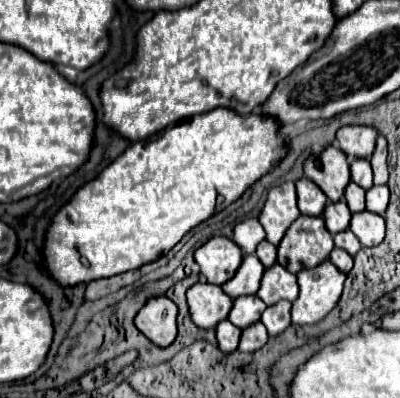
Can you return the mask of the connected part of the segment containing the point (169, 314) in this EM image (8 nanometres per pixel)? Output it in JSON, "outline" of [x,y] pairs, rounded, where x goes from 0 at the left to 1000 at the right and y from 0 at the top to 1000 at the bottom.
{"outline":[[[415,744],[380,749],[340,794],[345,829],[390,869],[415,874],[440,849],[440,789],[445,774]]]}

